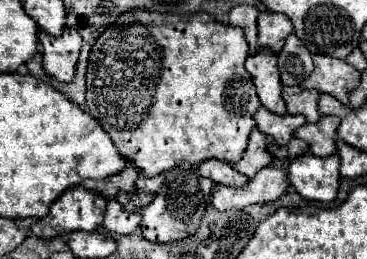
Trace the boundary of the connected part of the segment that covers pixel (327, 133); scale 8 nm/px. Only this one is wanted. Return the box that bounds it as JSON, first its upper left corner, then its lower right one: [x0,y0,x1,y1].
[294,116,340,156]

